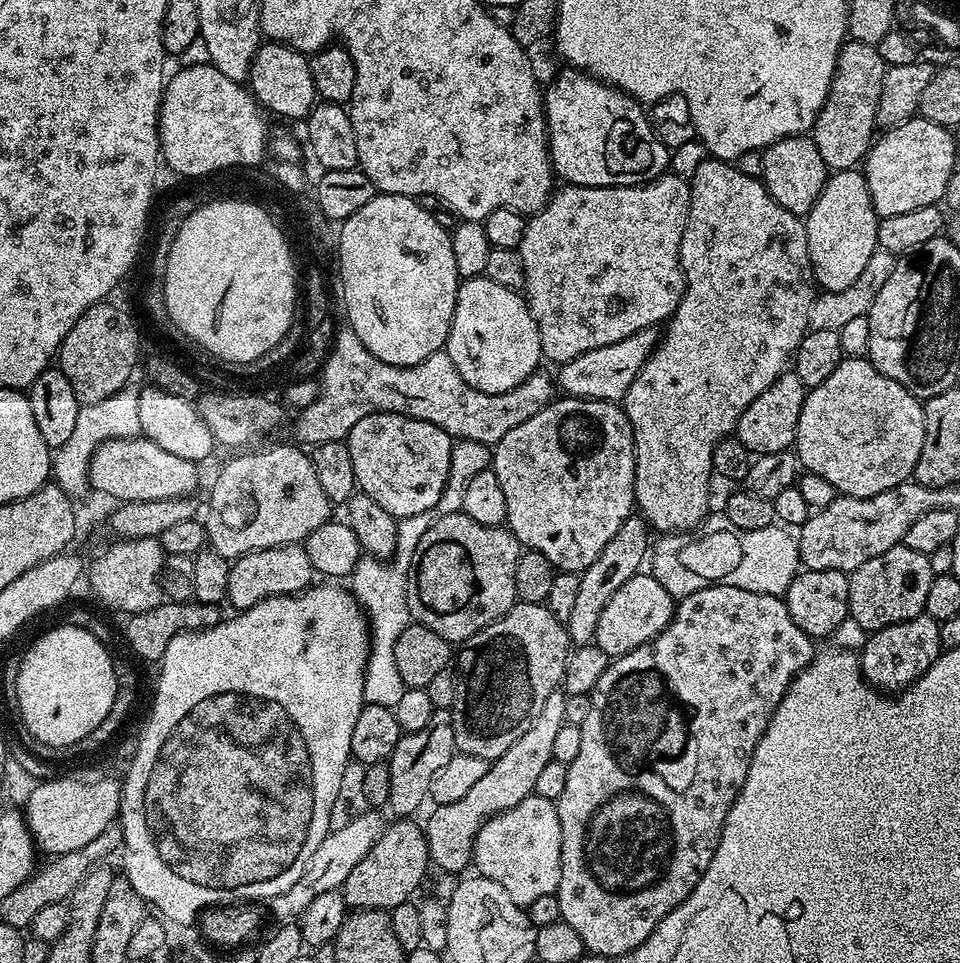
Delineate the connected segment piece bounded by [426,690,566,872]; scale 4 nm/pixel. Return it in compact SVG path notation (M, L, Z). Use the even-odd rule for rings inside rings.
M563 691L552 692L550 698L546 698L546 706L542 706L538 718L534 718L530 730L526 730L526 734L522 734L522 738L518 738L518 742L514 742L506 754L489 763L486 775L465 797L458 802L437 804L431 809L433 812L426 823L426 835L428 855L435 867L437 864L444 872L460 872L464 867L469 867L472 864L472 843L476 841L476 832L484 821L507 808L518 806L522 798L535 793L542 769L546 762L553 760L554 738L565 724L565 714L566 697Z

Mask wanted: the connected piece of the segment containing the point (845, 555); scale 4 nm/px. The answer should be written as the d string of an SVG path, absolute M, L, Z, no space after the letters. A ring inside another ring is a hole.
M905 482L873 496L837 495L830 506L813 511L799 528L801 565L807 570L838 570L851 574L862 562L878 558L878 554L886 554L886 550L901 543L906 530L910 530L922 514L934 510L932 504L936 504L932 488L915 482Z

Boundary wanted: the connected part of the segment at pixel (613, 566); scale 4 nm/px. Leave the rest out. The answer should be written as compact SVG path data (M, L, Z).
M636 514L629 516L626 522L622 522L618 534L614 534L614 538L606 542L606 550L602 550L602 554L594 558L591 566L579 573L578 595L574 601L574 610L570 610L570 618L566 622L568 638L573 645L595 641L598 614L602 614L602 609L614 590L618 590L618 586L626 586L626 582L630 582L630 578L634 578L643 569L640 568L643 564L645 567L646 557L650 552L648 532L650 533L650 525L647 520Z

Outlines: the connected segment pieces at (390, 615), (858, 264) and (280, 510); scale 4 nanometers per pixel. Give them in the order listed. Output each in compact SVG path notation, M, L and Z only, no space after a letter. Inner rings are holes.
M432 512L403 517L396 525L396 550L389 560L363 557L356 564L356 569L350 577L350 590L360 601L370 621L370 657L364 679L364 698L367 703L394 708L404 693L406 685L397 670L396 652L392 640L402 635L411 623L407 597L409 572L414 564L418 542L422 542L422 534L430 530L433 519Z
M840 170L831 177L826 191L816 201L812 211L807 213L806 227L808 230L808 250L812 254L815 275L818 284L825 292L846 290L866 270L870 258L878 251L880 238L880 220L876 214L876 207L872 204L872 194L868 189L868 181L856 170Z
M280 444L241 460L232 460L216 476L212 484L212 521L207 521L206 532L211 547L224 556L235 558L254 552L257 548L277 548L283 544L300 544L311 532L318 530L333 515L334 505L325 494L318 478L312 457L303 447L291 448Z

